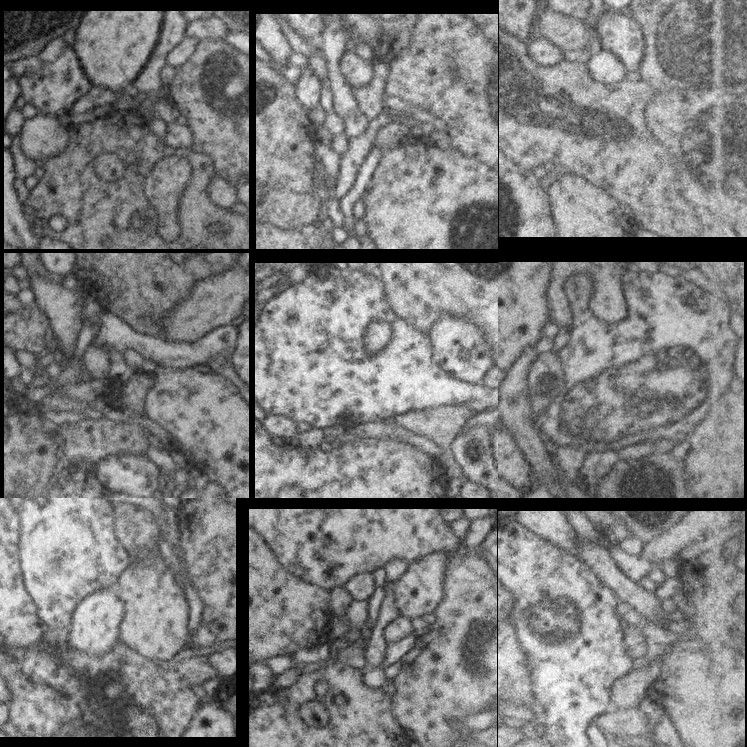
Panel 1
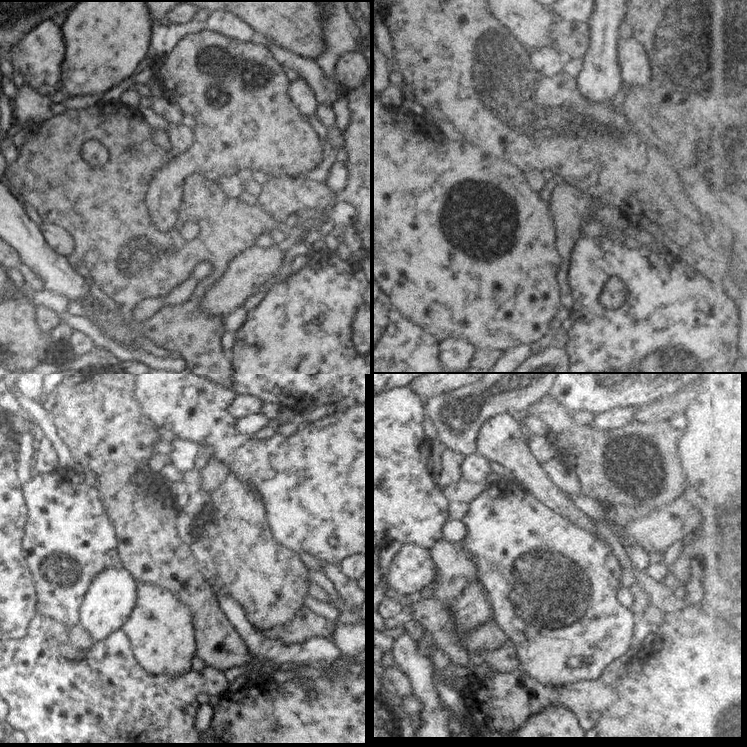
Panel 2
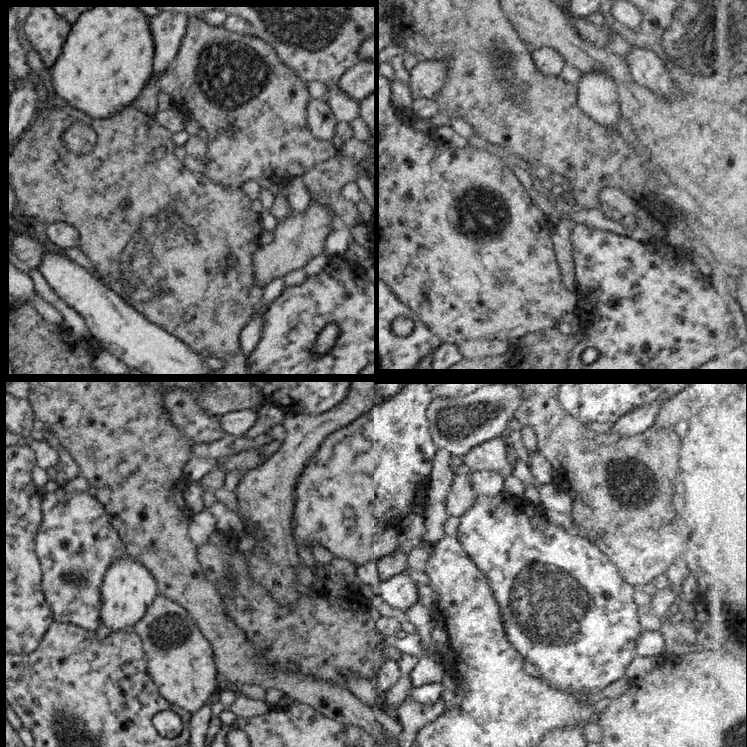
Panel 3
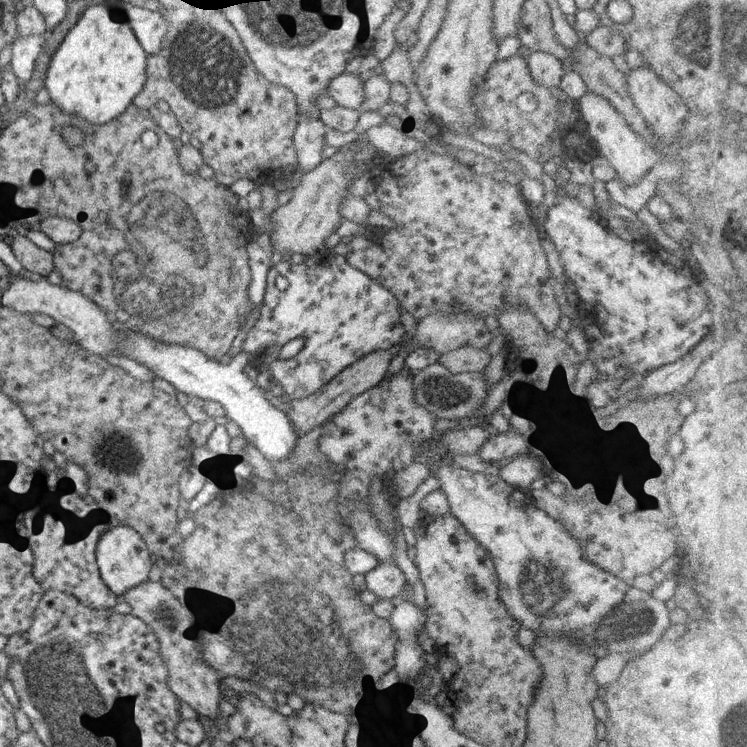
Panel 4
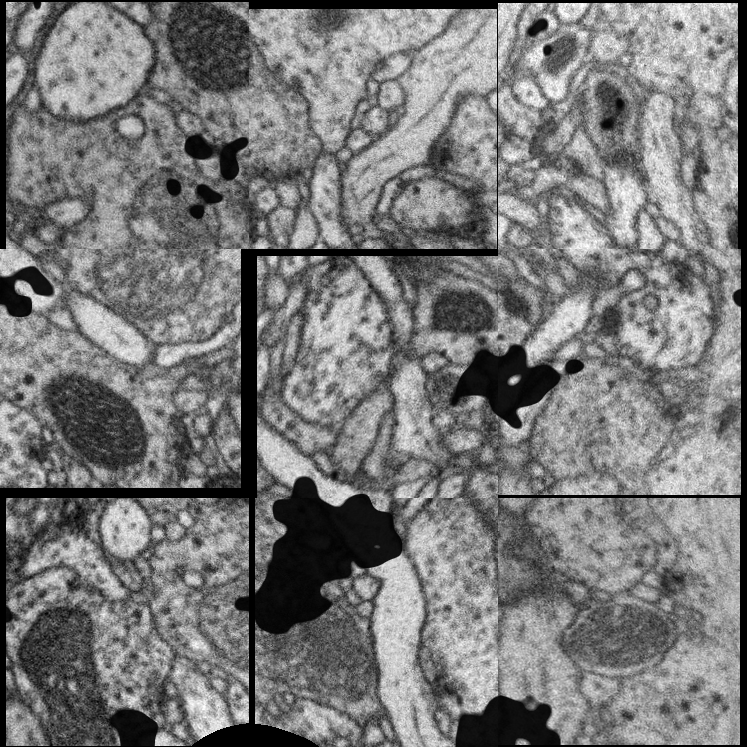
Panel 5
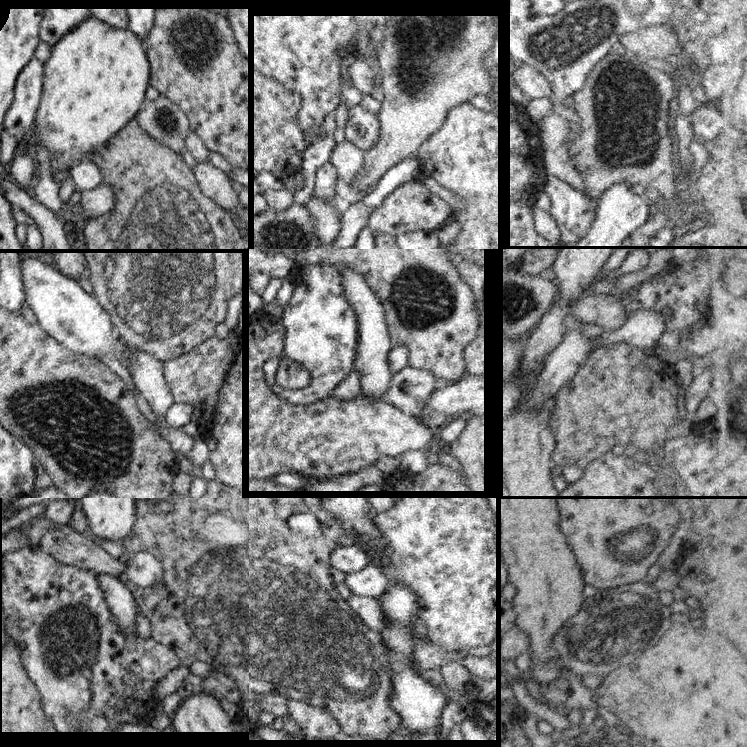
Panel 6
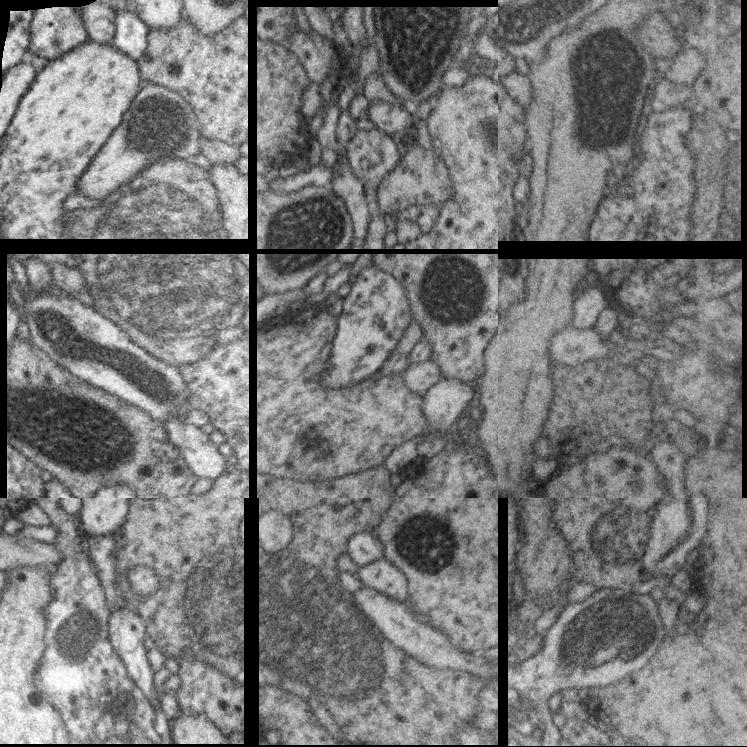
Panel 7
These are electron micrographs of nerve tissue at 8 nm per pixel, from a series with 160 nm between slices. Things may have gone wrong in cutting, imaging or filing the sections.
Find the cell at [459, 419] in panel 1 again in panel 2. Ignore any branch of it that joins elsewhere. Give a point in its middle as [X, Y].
[445, 378]

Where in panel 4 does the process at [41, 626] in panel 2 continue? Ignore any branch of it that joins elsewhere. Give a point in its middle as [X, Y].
[88, 678]

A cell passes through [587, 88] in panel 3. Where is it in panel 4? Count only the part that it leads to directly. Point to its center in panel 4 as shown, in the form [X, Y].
[628, 154]

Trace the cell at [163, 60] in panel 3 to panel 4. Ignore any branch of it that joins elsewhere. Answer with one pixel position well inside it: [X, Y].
[149, 27]

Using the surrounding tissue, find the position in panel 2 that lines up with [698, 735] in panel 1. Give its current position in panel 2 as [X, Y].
[693, 712]

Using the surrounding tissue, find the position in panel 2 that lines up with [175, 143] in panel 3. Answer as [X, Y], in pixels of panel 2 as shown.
[162, 138]

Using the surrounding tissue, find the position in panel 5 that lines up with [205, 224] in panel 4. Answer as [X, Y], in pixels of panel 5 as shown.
[213, 213]

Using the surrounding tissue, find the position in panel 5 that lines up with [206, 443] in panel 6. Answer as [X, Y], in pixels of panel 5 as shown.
[212, 432]

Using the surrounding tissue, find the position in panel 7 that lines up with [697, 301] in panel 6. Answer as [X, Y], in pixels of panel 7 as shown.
[683, 320]

